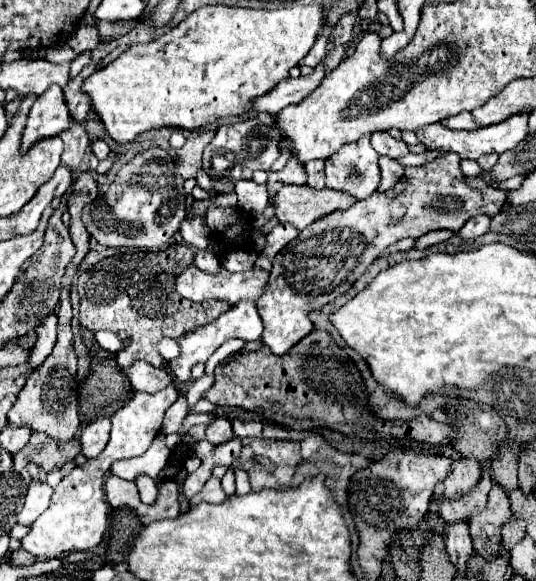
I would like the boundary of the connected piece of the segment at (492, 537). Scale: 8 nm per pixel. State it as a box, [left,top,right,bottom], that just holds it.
[470,484,510,558]

